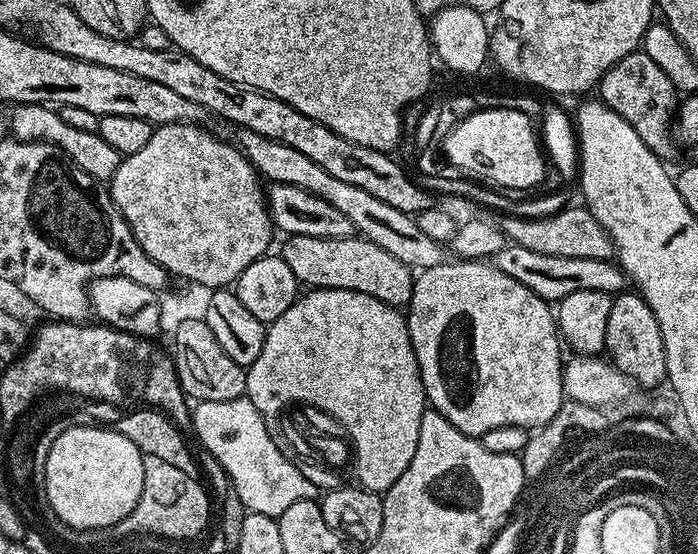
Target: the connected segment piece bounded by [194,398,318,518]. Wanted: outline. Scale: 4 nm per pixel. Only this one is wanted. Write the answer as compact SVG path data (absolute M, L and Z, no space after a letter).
M246 398L231 400L230 402L199 402L198 410L194 416L194 436L204 443L204 448L224 467L226 475L232 479L230 488L237 492L238 498L244 503L248 512L257 512L279 518L282 510L289 506L294 506L294 502L299 500L316 500L316 480L306 478L306 474L300 472L297 465L288 461L288 456L274 446L274 441L270 439L270 434L266 430L266 422L262 414Z

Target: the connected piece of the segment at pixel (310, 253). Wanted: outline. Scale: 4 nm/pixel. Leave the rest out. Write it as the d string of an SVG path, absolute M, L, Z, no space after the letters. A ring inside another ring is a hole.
M355 235L331 240L321 236L288 236L282 255L286 266L294 270L294 278L309 289L333 288L334 290L354 290L370 294L382 302L393 306L407 305L412 296L413 269L398 262L394 254L382 250L374 242L357 238Z

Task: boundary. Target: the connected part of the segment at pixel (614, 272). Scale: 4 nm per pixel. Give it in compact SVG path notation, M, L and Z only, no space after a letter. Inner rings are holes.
M508 242L498 254L490 258L492 265L502 274L510 274L522 286L534 290L542 299L558 302L566 298L566 294L574 294L578 290L598 290L609 294L625 291L626 277L619 263L602 258L557 258L551 254L538 254L535 250L525 250L523 246Z

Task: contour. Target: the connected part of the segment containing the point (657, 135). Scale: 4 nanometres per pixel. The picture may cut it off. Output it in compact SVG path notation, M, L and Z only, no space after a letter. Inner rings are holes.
M643 50L626 54L622 62L614 62L610 70L600 79L598 85L599 99L614 114L626 118L630 126L634 126L634 134L646 142L646 146L655 156L668 162L676 152L677 137L674 135L674 117L678 111L678 93L676 88L662 74L654 58L650 58ZM677 99L677 100L676 100Z

